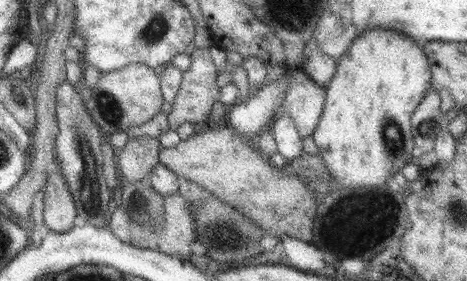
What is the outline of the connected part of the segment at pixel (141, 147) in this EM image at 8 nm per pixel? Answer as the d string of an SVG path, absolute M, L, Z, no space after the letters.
M145 135L128 138L118 155L116 165L123 177L123 183L127 181L131 184L133 181L143 180L143 177L158 164L159 148L157 138Z

